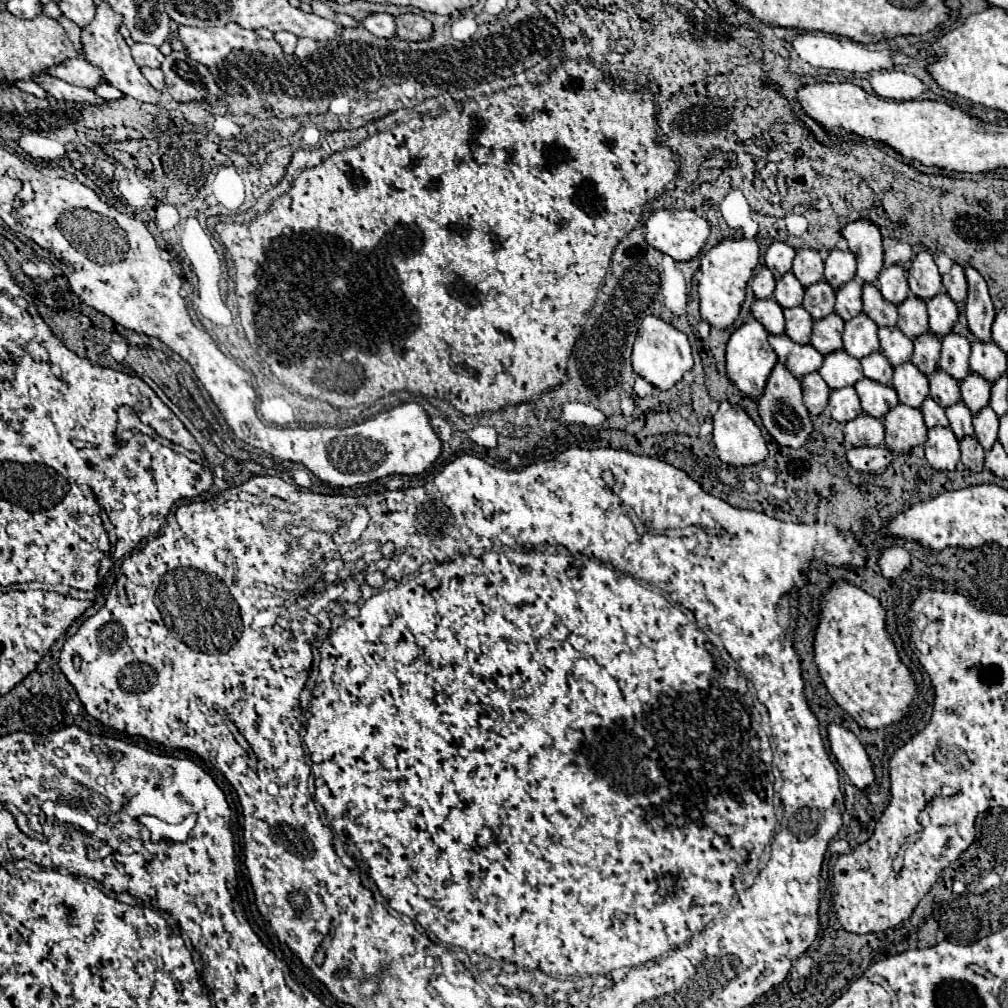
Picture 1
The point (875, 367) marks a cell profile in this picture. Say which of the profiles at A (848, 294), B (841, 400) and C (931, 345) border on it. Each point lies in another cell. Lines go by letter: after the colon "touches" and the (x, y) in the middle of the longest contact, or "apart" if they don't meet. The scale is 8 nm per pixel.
A: apart
B: apart
C: apart

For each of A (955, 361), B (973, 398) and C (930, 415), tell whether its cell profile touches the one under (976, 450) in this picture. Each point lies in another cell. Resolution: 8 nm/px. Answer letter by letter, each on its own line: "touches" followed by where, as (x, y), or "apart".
A: apart
B: apart
C: apart

